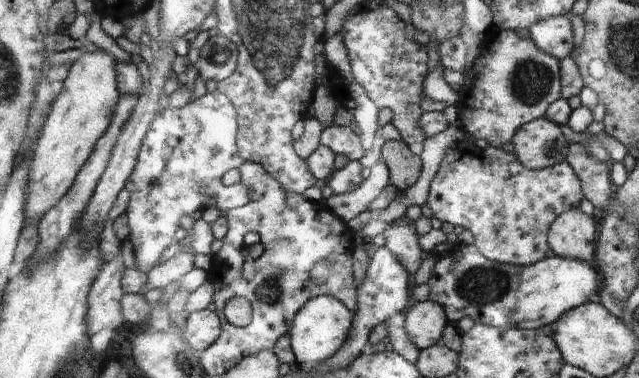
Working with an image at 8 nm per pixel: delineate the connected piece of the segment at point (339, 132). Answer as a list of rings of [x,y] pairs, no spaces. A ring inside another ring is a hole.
[[[330,126],[322,134],[322,146],[328,146],[334,150],[336,156],[346,156],[350,162],[358,162],[366,156],[362,148],[360,134],[356,134],[348,126]]]

